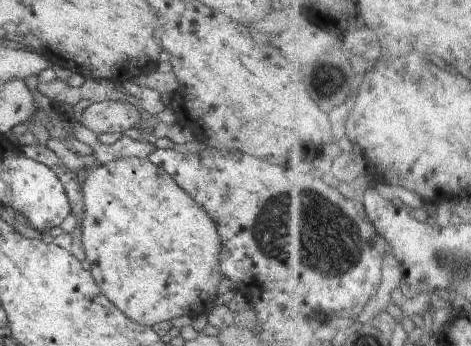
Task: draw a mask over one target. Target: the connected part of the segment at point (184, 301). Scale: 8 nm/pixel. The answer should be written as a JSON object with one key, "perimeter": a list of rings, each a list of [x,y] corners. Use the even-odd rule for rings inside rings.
{"perimeter":[[[122,158],[94,167],[82,177],[84,214],[81,241],[98,288],[125,316],[153,327],[180,316],[207,314],[222,280],[221,243],[211,217],[148,158]]]}

